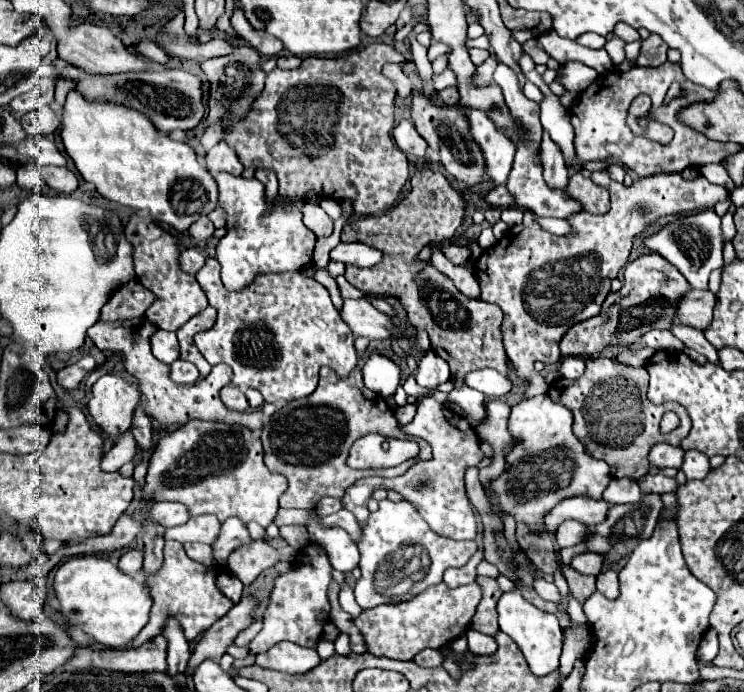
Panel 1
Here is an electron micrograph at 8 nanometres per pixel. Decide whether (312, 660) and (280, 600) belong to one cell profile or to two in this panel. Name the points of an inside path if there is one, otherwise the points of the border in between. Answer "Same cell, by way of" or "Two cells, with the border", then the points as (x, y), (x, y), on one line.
Two cells, with the border (257, 654), (266, 652), (275, 644), (283, 643), (284, 641), (317, 649)

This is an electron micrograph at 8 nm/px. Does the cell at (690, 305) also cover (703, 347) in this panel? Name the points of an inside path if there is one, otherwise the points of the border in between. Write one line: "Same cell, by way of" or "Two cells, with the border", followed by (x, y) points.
Two cells, with the border (677, 320), (681, 324), (690, 326), (691, 328), (696, 328), (697, 330), (704, 331)

